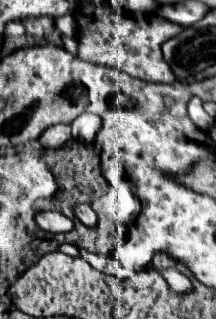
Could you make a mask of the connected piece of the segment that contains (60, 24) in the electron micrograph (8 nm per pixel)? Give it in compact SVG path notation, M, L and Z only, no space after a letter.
M63 16L63 18L55 18L55 28L65 34L65 36L75 36L75 20L73 16Z

